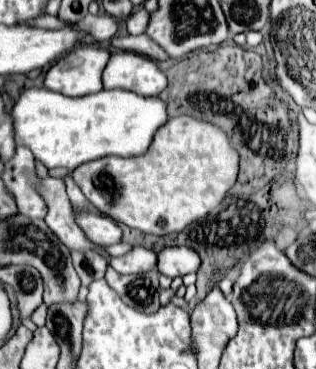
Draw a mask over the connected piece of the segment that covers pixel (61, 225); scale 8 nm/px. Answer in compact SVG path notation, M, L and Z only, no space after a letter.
M46 177L36 179L34 187L38 187L40 195L46 199L48 215L46 225L52 229L52 233L68 247L68 249L92 249L92 245L84 239L84 233L74 223L74 213L70 199L66 195L66 183L64 179Z

